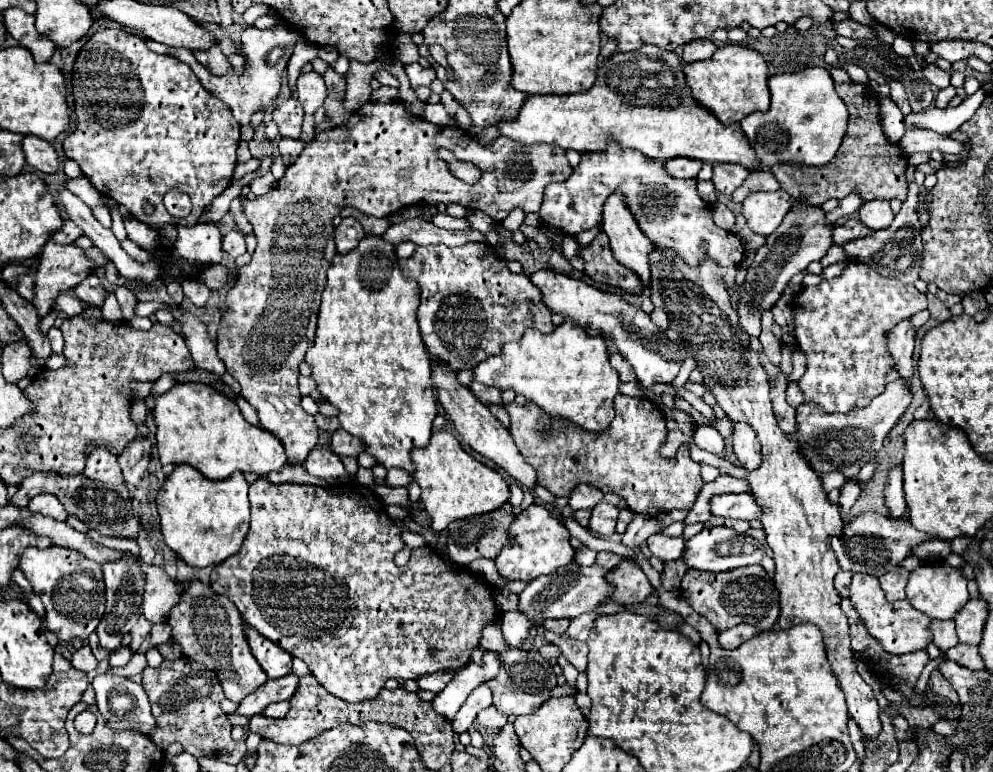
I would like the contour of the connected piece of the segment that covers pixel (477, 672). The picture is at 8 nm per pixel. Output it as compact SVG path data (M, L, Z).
M485 650L483 664L477 666L475 662L469 662L465 668L461 668L457 672L457 676L453 678L453 682L449 682L449 686L435 696L435 700L431 702L433 710L447 716L449 720L453 720L453 716L463 706L463 702L467 700L471 690L481 686L483 682L493 680L499 672L499 666L501 666L499 652Z

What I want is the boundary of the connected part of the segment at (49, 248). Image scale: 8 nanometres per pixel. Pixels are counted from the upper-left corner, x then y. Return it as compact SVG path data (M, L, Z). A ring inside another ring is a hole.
M49 240L41 252L41 260L39 260L39 270L35 274L35 308L39 312L39 316L43 318L45 314L51 312L51 304L53 300L67 290L73 290L77 284L81 284L81 280L85 280L85 276L89 276L89 272L95 272L97 264L85 254L85 250L81 250L75 244L57 244L53 240Z

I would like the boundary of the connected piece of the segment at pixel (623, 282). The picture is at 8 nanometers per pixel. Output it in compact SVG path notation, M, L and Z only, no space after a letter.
M599 232L589 246L581 246L579 256L585 262L583 274L589 276L591 280L605 282L607 286L621 288L635 296L643 294L645 286L641 284L641 280L637 280L637 274L629 272L629 268L625 268L623 264L617 264L617 260L613 258L605 232Z

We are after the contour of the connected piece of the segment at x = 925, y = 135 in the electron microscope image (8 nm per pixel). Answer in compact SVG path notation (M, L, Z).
M907 130L905 136L901 138L901 148L905 150L905 154L913 154L913 152L933 152L939 150L943 154L953 154L959 156L963 152L963 142L957 142L949 136L941 136L937 132L931 130Z

